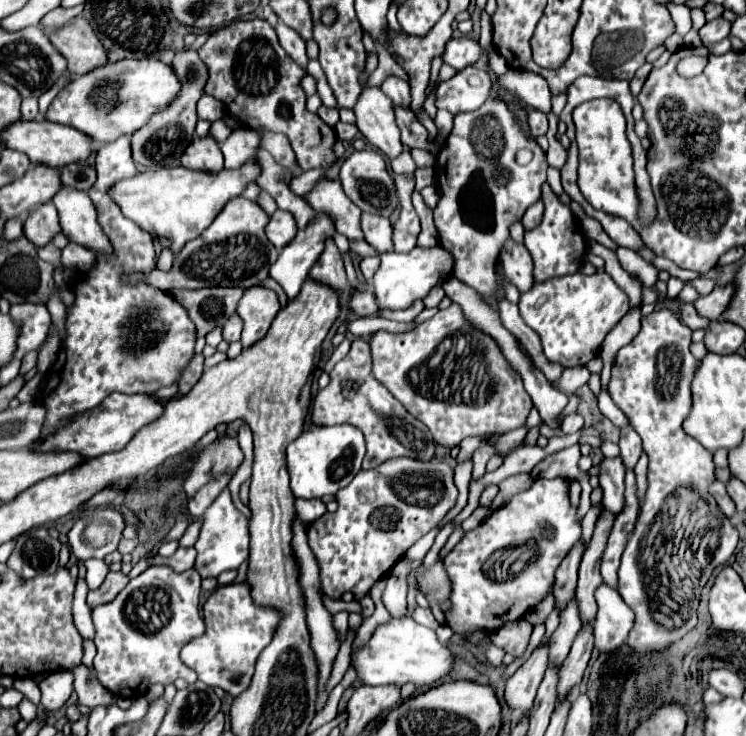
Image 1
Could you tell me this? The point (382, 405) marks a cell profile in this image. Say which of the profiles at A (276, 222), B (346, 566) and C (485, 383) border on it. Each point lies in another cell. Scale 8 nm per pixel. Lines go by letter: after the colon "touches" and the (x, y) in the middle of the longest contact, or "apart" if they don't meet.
A: apart
B: touches (400, 456)
C: touches (397, 398)

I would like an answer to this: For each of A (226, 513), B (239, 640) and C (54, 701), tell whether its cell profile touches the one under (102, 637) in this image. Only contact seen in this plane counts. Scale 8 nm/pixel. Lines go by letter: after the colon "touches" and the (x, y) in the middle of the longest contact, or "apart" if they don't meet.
A: touches (198, 572)
B: touches (192, 640)
C: apart

